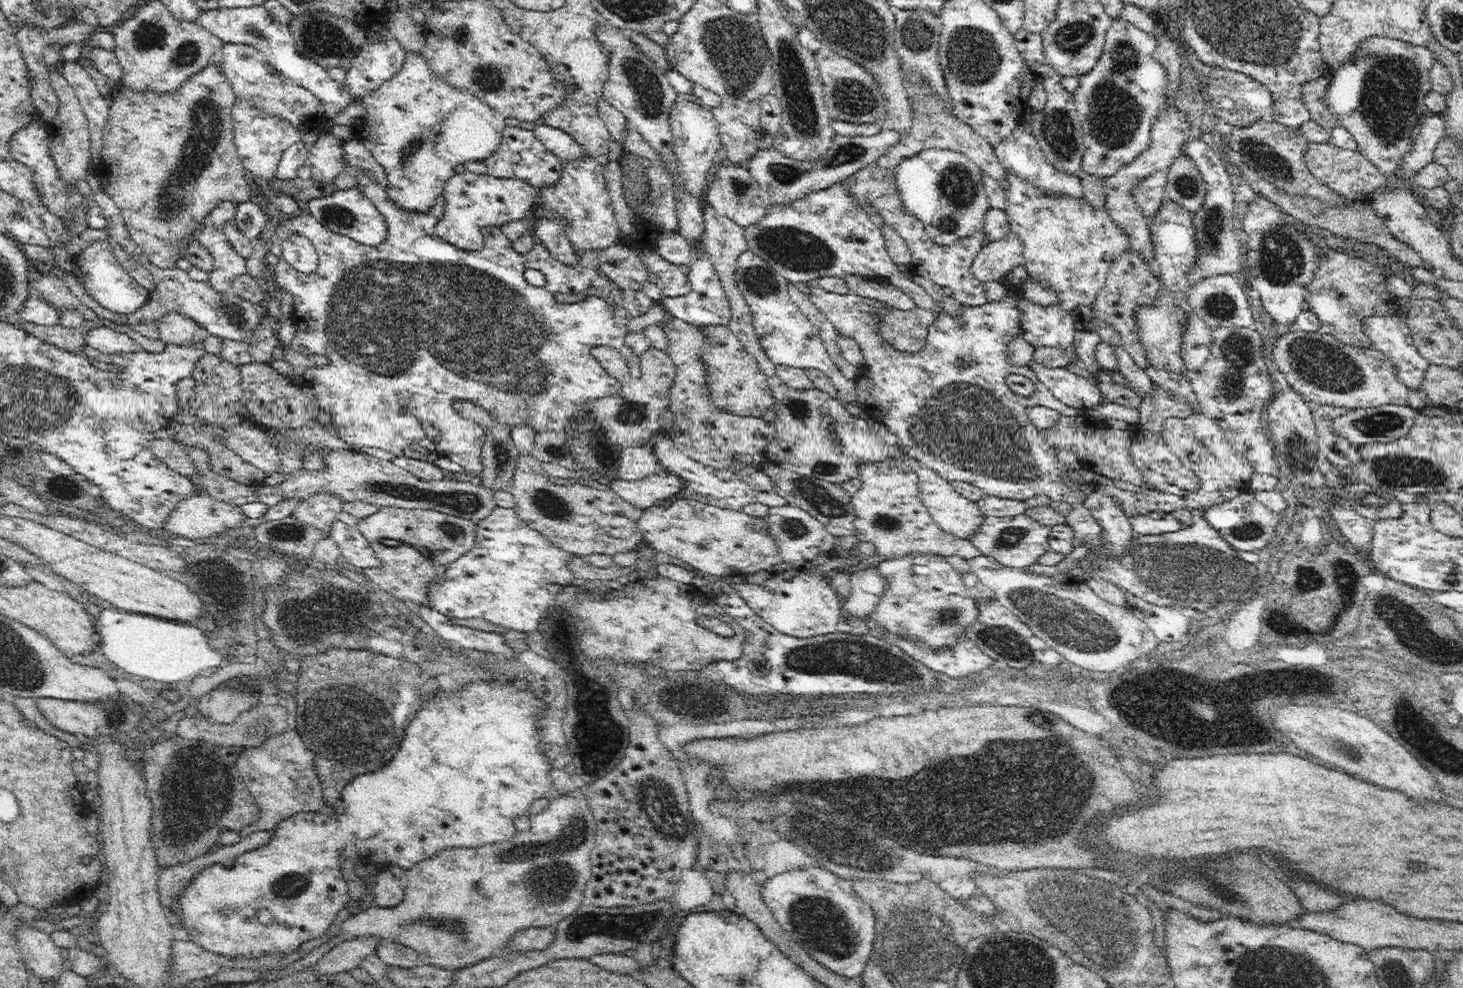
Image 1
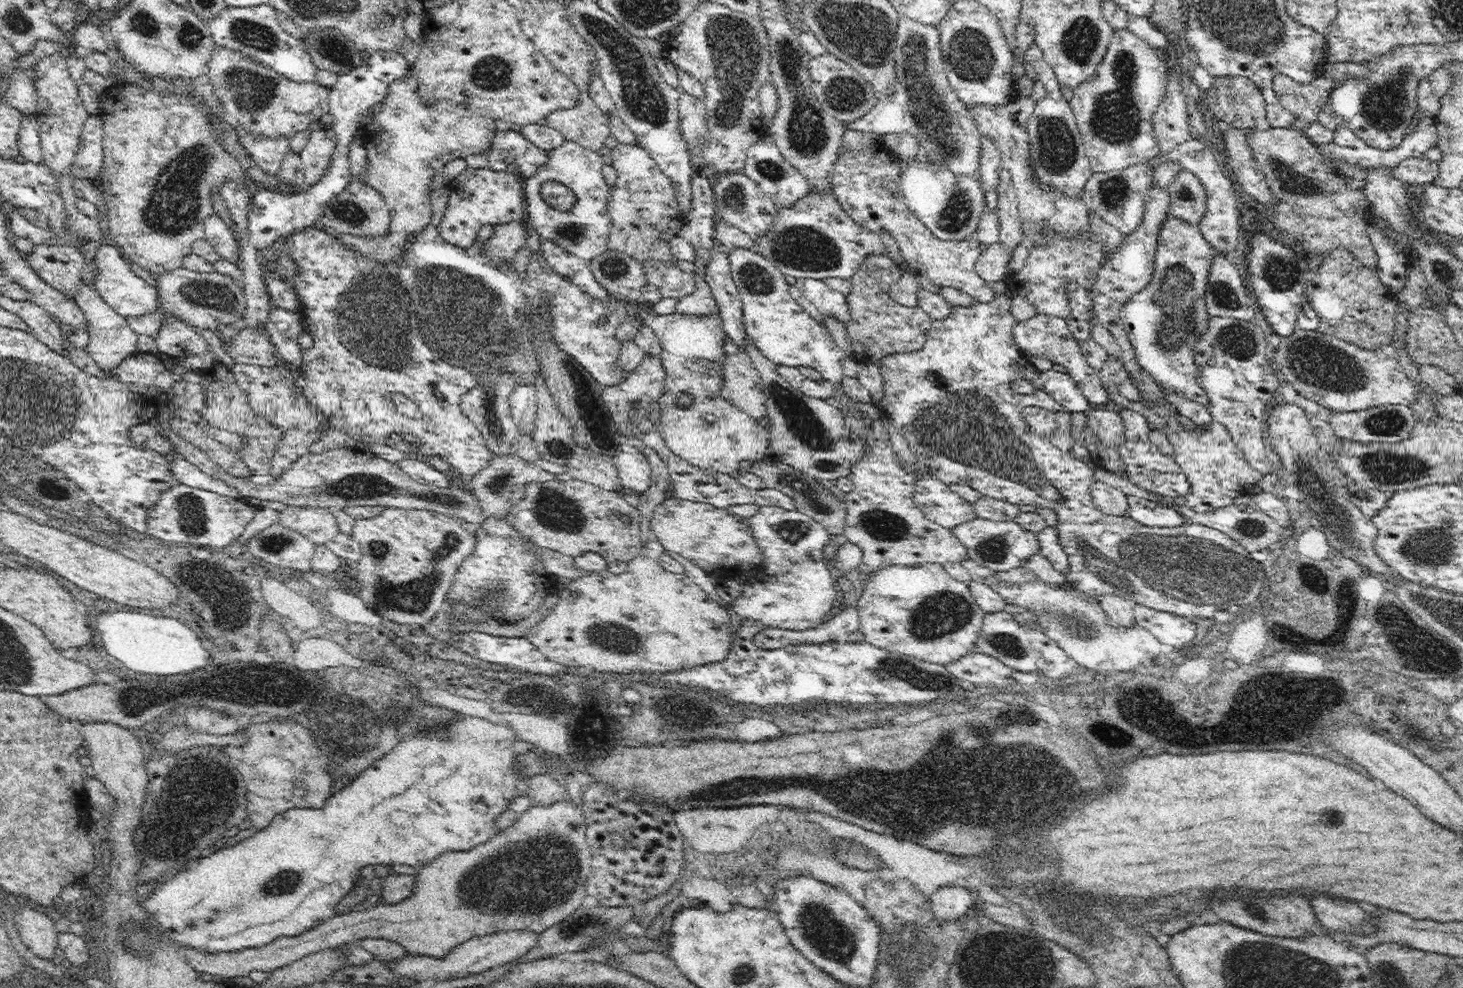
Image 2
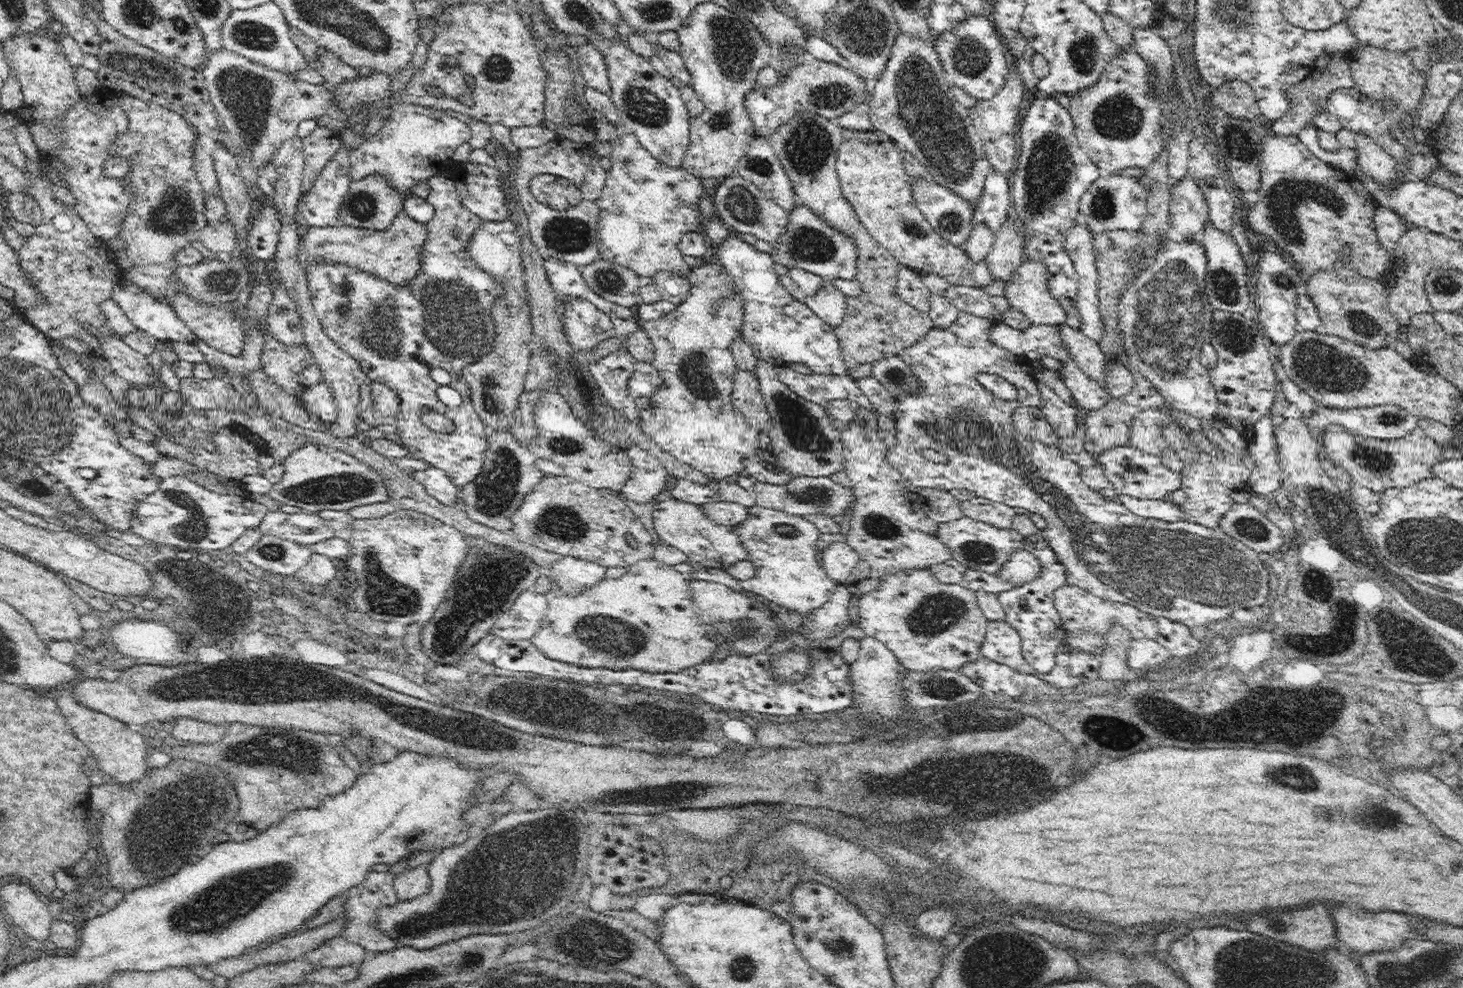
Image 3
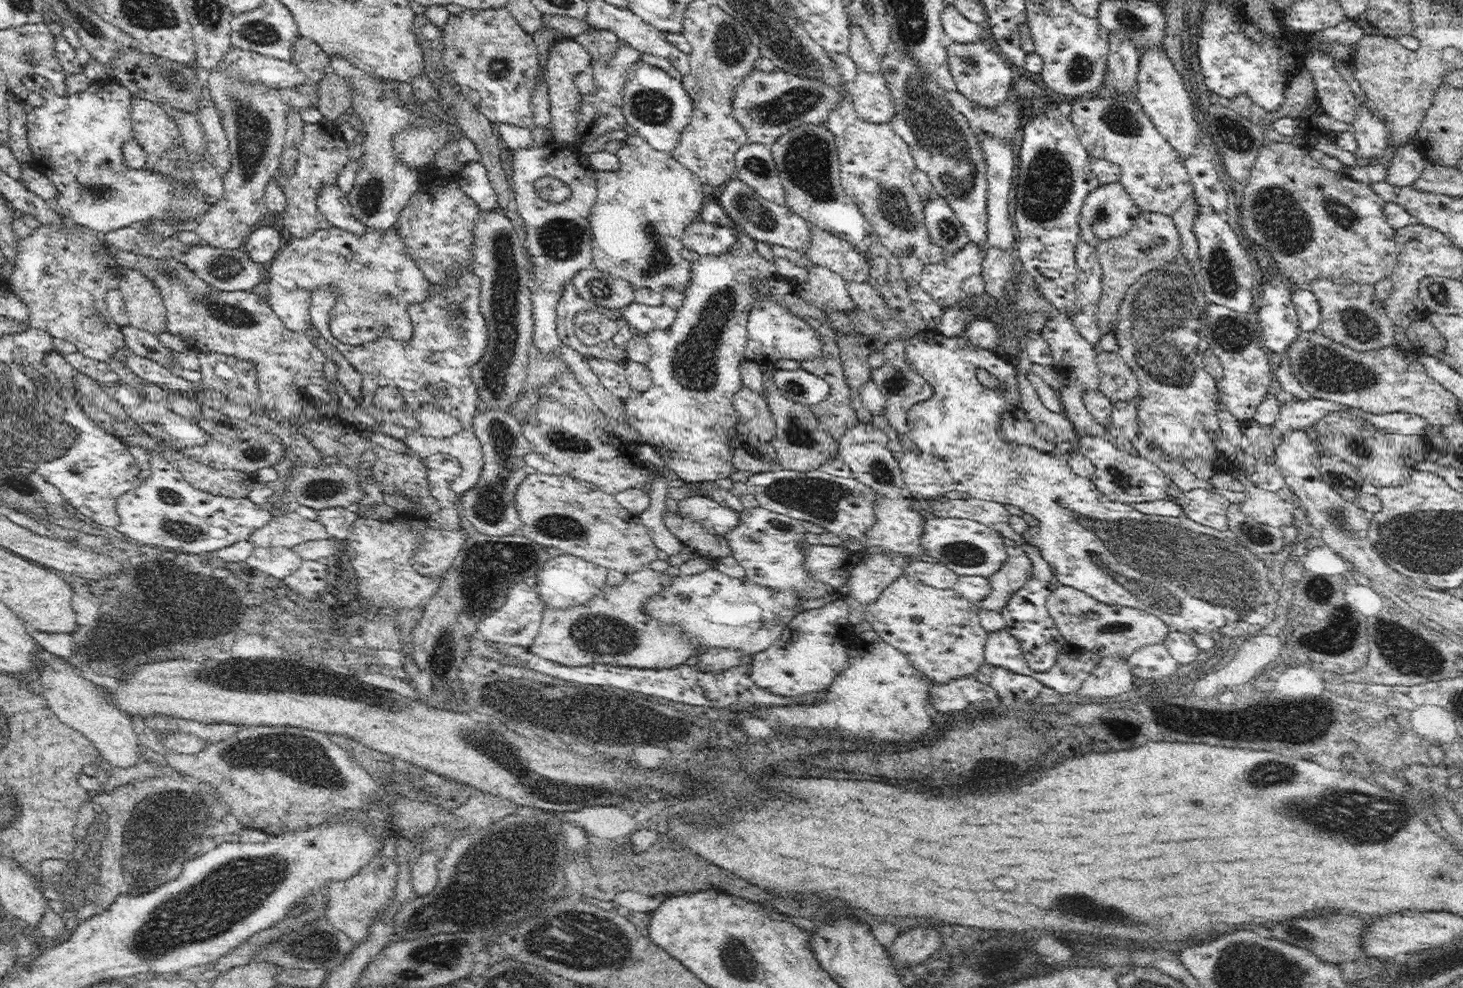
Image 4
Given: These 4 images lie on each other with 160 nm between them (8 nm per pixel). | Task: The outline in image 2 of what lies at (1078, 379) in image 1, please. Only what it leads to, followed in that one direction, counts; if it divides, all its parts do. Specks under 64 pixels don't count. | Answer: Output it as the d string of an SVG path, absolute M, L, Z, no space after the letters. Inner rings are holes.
M1050 369L1046 372L1039 372L1043 389L1053 400L1065 406L1073 413L1087 413L1092 407L1089 398L1083 390L1078 388L1078 383L1070 373L1057 372Z

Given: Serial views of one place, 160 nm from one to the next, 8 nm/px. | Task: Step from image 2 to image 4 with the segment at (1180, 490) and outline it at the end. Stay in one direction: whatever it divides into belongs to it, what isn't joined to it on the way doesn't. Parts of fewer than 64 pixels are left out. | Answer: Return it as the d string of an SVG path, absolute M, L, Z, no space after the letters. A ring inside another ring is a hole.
M1084 436L1081 440L1076 441L1076 445L1077 450L1090 459L1090 462L1096 468L1096 476L1091 481L1110 498L1129 505L1132 505L1134 502L1148 502L1167 498L1168 495L1166 494L1168 494L1168 488L1172 484L1172 479L1170 479L1170 475L1164 473L1158 467L1157 461L1151 461L1138 454L1138 462L1130 464L1128 462L1128 453L1117 449L1111 443L1109 436L1100 439Z

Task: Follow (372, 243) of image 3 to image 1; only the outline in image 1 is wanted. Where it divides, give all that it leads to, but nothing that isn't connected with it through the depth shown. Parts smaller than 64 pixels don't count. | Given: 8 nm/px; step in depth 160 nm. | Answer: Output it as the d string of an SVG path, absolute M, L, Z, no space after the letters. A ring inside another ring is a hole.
M422 50L405 51L403 64L394 72L394 76L390 76L384 82L381 82L370 90L368 94L365 94L360 103L366 110L366 118L364 118L364 128L362 128L362 138L366 151L378 162L378 165L384 167L387 174L388 191L390 198L394 199L396 203L401 204L408 210L428 210L429 206L432 206L438 196L443 194L445 184L450 181L455 175L456 166L459 164L464 165L465 162L486 162L488 158L491 158L500 147L501 140L503 138L503 132L506 127L506 117L502 115L502 112L496 110L490 106L489 103L484 102L477 94L474 94L472 90L468 90L465 87L454 86L453 83L448 82L445 78L442 78L437 70L433 69L433 66L429 63L429 59Z

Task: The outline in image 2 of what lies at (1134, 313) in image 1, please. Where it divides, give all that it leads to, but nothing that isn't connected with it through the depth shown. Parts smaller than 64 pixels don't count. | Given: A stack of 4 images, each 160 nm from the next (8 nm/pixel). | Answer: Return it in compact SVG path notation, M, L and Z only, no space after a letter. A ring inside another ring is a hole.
M1151 189L1150 198L1146 202L1145 215L1140 228L1129 237L1125 237L1123 242L1112 250L1108 256L1108 260L1098 272L1098 278L1094 288L1091 290L1093 300L1093 310L1095 311L1096 322L1116 339L1116 342L1123 350L1123 366L1145 392L1161 396L1161 389L1157 382L1153 379L1148 371L1140 366L1137 361L1134 347L1132 346L1130 337L1126 332L1123 320L1120 318L1121 308L1135 295L1141 293L1153 279L1155 270L1155 254L1157 250L1157 236L1162 220L1166 218L1170 205L1170 198L1167 197L1167 190Z

